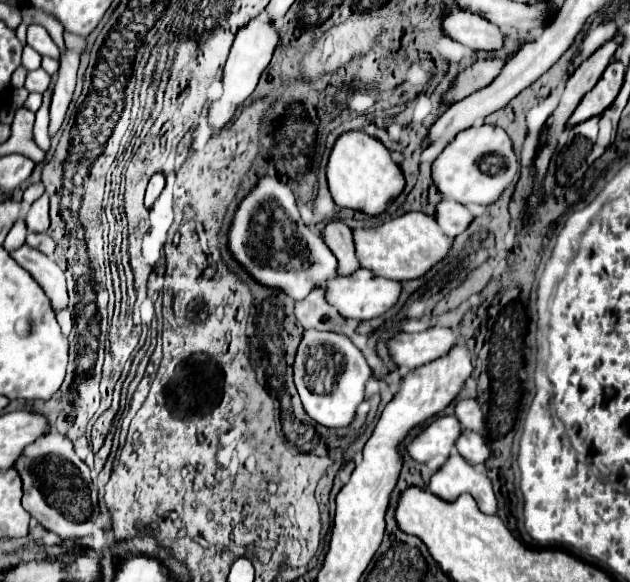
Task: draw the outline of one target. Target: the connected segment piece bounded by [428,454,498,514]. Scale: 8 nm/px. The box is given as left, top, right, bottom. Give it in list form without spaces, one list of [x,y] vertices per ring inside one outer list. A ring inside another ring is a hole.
[[[458,454],[450,456],[446,464],[432,476],[428,490],[432,494],[438,494],[438,498],[444,502],[454,502],[460,492],[470,492],[484,514],[498,512],[498,500],[494,496],[490,478],[486,474],[480,474]]]

